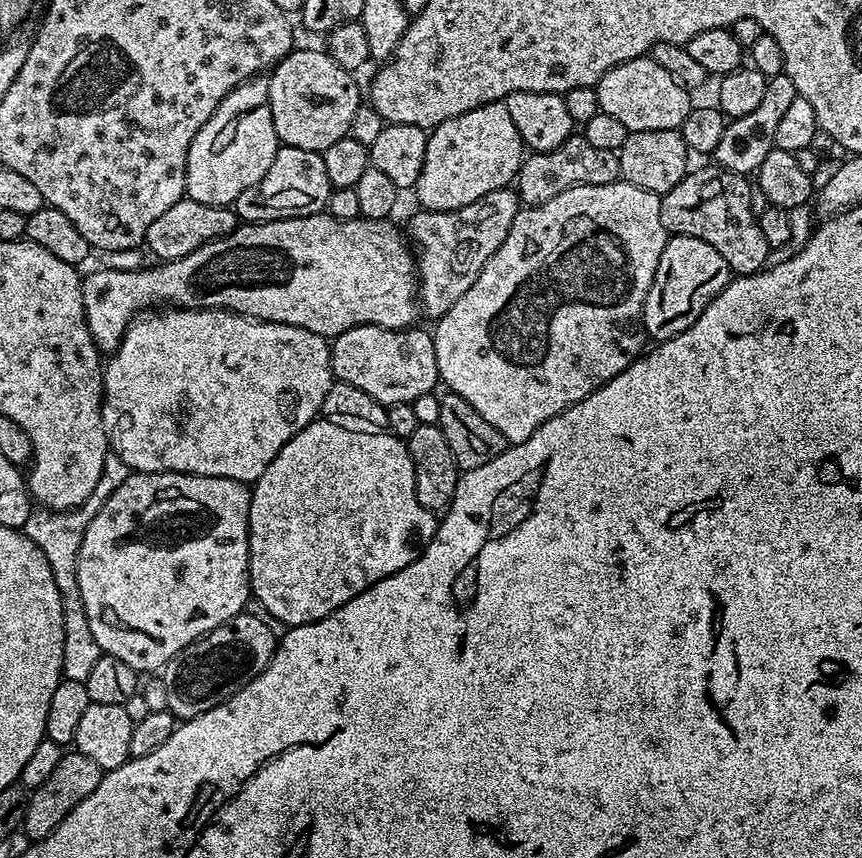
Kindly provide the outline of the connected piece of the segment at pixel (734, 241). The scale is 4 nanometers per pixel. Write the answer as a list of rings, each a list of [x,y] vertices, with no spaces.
[[[716,170],[713,176],[700,172],[697,176],[689,175],[684,183],[674,186],[674,190],[660,196],[660,213],[665,230],[674,236],[702,238],[702,242],[710,242],[710,246],[714,246],[714,250],[718,250],[718,254],[722,254],[722,258],[726,258],[729,269],[736,276],[748,276],[765,267],[769,249],[766,238],[760,229],[758,216],[751,210],[753,185],[747,184],[744,180],[747,179],[738,172]]]

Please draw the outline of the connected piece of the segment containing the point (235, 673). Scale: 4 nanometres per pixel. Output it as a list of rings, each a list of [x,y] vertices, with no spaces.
[[[248,615],[235,616],[231,622],[206,633],[164,665],[166,708],[173,716],[184,722],[191,722],[196,716],[207,716],[214,706],[226,702],[238,689],[266,670],[276,652],[278,636],[272,633],[273,625],[267,619]]]

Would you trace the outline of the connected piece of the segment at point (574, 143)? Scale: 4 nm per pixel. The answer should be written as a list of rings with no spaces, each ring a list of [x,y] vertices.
[[[573,134],[554,150],[525,155],[520,164],[520,173],[515,178],[514,188],[521,205],[531,206],[550,202],[550,198],[558,198],[562,190],[570,190],[574,186],[606,186],[619,179],[620,158],[617,153],[593,146],[586,142],[583,134]]]

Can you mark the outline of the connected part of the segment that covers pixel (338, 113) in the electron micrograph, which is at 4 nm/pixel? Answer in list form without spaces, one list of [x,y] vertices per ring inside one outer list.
[[[299,48],[289,52],[275,68],[271,69],[267,77],[268,101],[274,114],[274,130],[281,145],[323,154],[330,146],[334,146],[334,142],[348,135],[350,122],[354,122],[354,114],[362,103],[360,88],[352,77],[355,75],[349,69],[343,68],[333,56],[328,55],[327,51],[315,52],[312,48]]]

